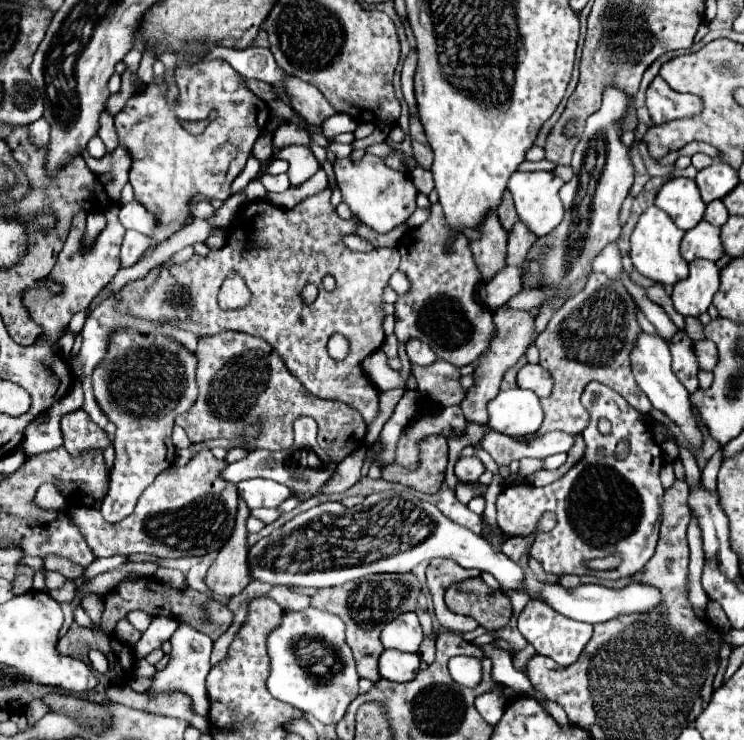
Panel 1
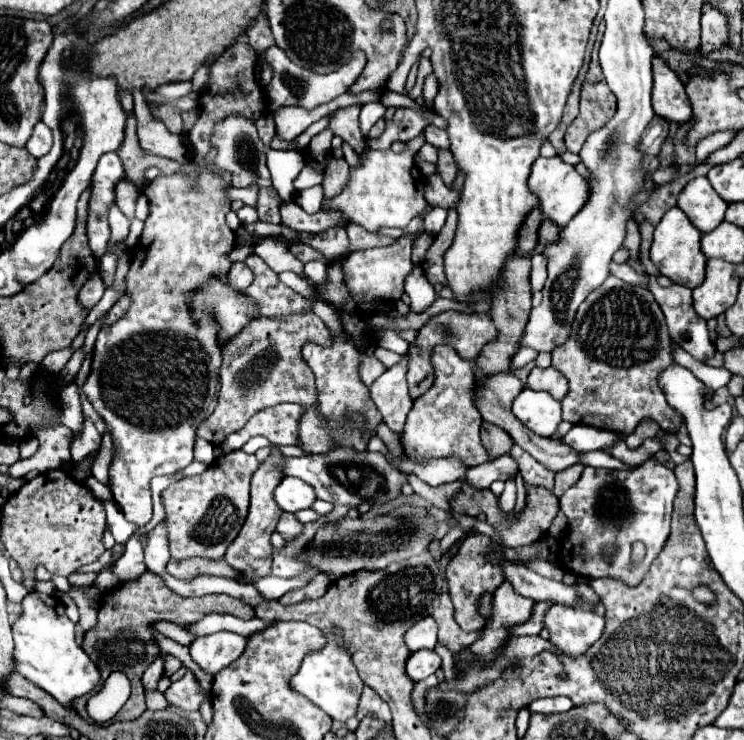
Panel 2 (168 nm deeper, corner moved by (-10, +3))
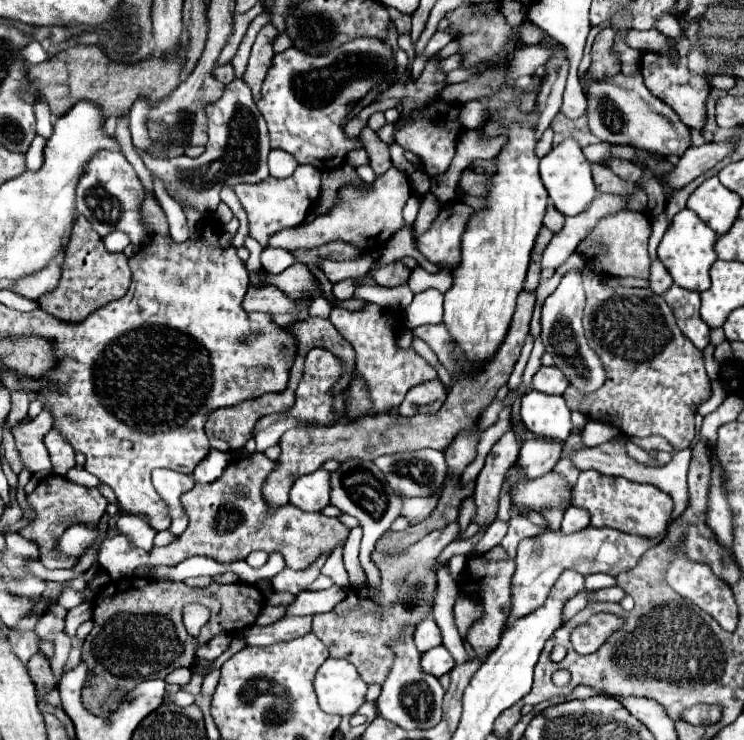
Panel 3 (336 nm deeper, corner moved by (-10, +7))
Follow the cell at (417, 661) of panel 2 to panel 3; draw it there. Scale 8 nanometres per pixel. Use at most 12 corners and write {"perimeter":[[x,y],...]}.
{"perimeter":[[444,646],[420,656],[422,672],[440,678],[454,668]]}

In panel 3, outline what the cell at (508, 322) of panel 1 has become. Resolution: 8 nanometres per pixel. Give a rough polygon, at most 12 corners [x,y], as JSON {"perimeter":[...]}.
{"perimeter":[[506,432],[476,478],[474,522],[496,518],[498,494],[520,442]]}

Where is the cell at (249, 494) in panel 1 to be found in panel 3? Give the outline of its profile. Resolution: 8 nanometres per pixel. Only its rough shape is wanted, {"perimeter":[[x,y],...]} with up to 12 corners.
{"perimeter":[[324,468],[296,478],[290,504],[320,512],[330,504]]}

